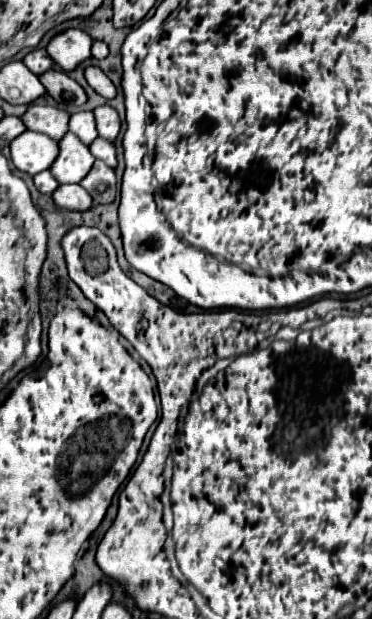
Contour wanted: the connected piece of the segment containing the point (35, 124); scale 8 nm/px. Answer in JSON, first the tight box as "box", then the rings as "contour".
{"box":[21,106,69,142],"contour":[[[29,106],[25,116],[21,118],[27,130],[47,134],[55,142],[59,142],[69,132],[69,112],[53,108],[53,106]]]}

